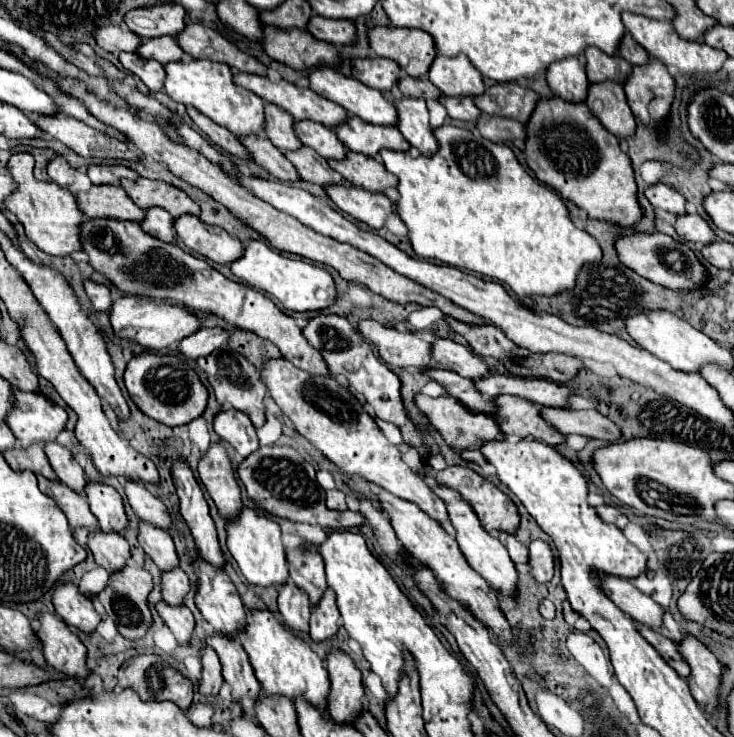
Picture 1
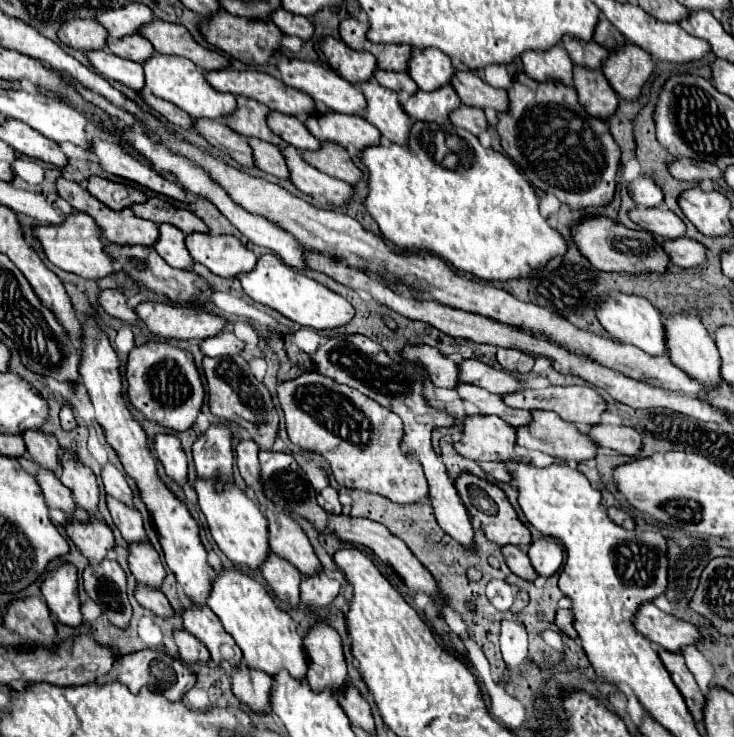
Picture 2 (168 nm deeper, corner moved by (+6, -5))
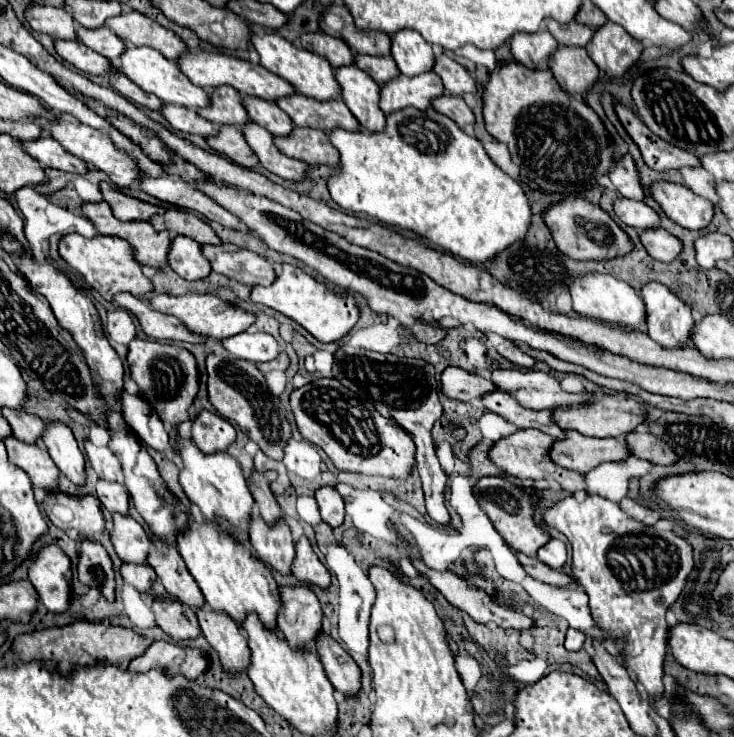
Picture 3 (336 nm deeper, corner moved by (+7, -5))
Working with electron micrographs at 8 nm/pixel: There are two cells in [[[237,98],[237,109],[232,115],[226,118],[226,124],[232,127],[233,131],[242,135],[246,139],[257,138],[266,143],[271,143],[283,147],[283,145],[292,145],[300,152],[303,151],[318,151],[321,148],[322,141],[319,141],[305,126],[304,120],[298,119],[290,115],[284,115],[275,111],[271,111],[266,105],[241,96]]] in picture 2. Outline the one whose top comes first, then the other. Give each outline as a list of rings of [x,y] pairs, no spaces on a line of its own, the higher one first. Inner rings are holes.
[[[241,96],[237,98],[237,109],[232,115],[226,118],[226,124],[232,127],[233,131],[246,139],[257,138],[266,143],[283,147],[285,142],[271,131],[267,125],[267,118],[272,113],[269,107]]]
[[[273,111],[267,118],[267,125],[275,135],[281,137],[285,145],[292,145],[300,152],[318,151],[319,141],[305,126],[304,120]]]

